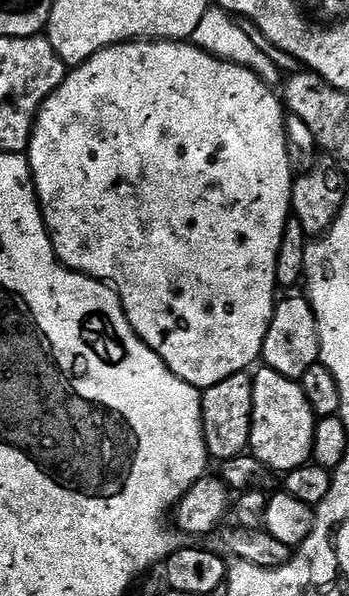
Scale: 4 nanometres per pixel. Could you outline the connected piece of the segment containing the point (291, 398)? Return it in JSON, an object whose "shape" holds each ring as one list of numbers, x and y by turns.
{"shape":[[259,369,254,371,251,380,253,420,250,453,258,462,276,472,286,472,308,465,312,461,313,436,317,419,309,400,305,400,302,385,296,379,281,376,281,372,276,370]]}

